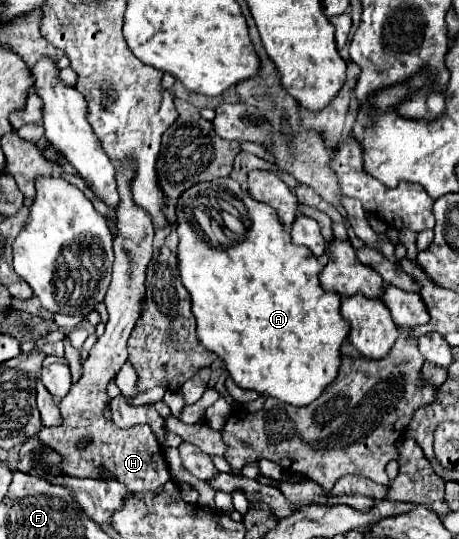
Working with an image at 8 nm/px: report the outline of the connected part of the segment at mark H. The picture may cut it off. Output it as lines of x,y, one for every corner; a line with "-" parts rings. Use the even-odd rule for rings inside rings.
115,165
117,169
117,189
119,189
119,197
121,197
121,205
119,205
119,233
123,233
123,241
127,241
127,247
131,249
131,253
123,253
123,241
115,241
113,249
115,249
115,263
113,263
113,281
107,289
107,311
109,311
109,321
107,321
107,329
105,333
97,339
97,343
93,345
93,349
89,351
87,361
83,363
83,375
77,383
73,383
71,391
61,399
59,409
61,409
61,417
63,423
57,427
45,427
39,431
39,441
43,441
45,447
53,449
55,453
61,455
61,463
59,469
67,475
73,477
95,477
95,479
103,479
105,473
99,469
103,467
105,471
109,471
111,477
115,477
117,481
121,481
127,489
131,491
147,491
147,489
157,489
159,485
163,485
163,481
171,479
171,471
169,465
165,461
165,453
161,449
161,443
157,441
157,435
153,433
151,425
137,425
131,429
117,429
113,425
113,421
107,421
103,415
103,407
105,403
109,403
109,395
107,395
107,383
111,377
115,377
115,373
123,367
123,363
127,361
127,337
131,335
137,319
139,319
139,303
141,297
145,295
145,271
147,265
151,261
151,243
153,243
153,229
151,229
151,221
147,221
147,213
143,213
143,209
135,209
135,203
131,201
131,191
127,189
127,173
123,173
123,169
119,169
119,165
-
83,439
89,439
89,445
79,447
79,443

